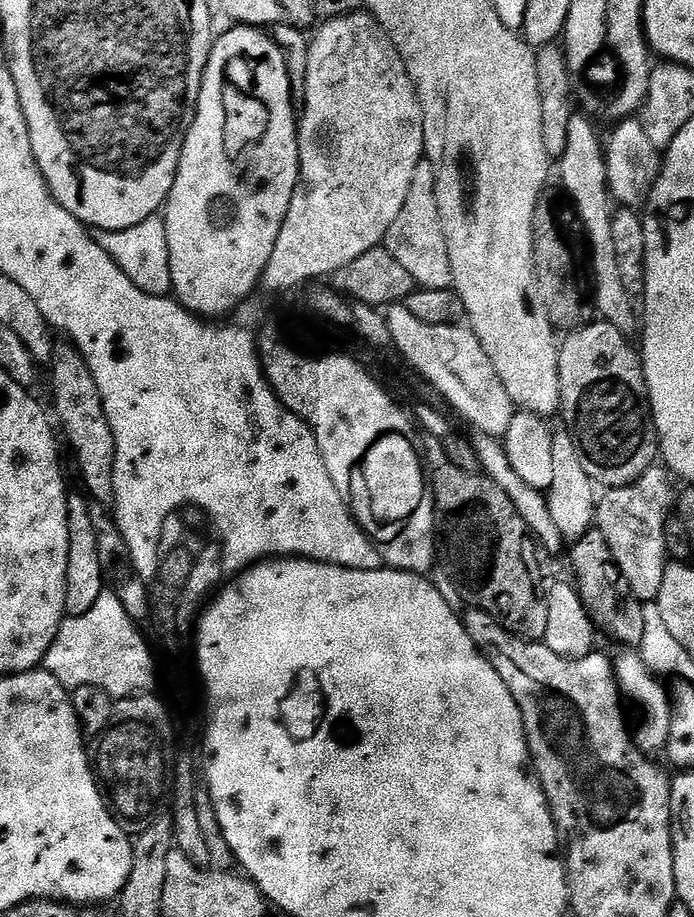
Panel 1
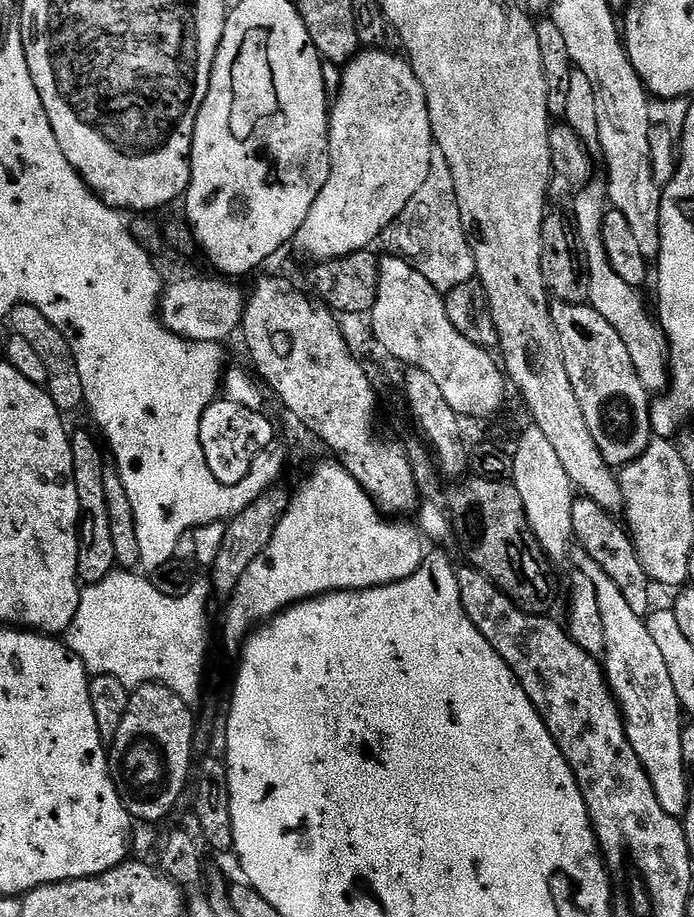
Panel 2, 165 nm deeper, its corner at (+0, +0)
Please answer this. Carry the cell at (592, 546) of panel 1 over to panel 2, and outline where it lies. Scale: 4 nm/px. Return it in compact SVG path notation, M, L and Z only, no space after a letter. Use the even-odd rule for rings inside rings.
M587 498L573 499L572 534L575 543L586 550L586 554L590 554L590 558L594 558L594 562L598 562L598 566L602 566L602 570L606 570L614 582L618 582L618 590L622 590L626 603L634 610L634 614L647 617L653 607L652 596L648 593L650 581L646 570L642 570L642 562L638 562L632 537L628 535L625 525L618 524L615 520L611 513L598 506L598 502Z

